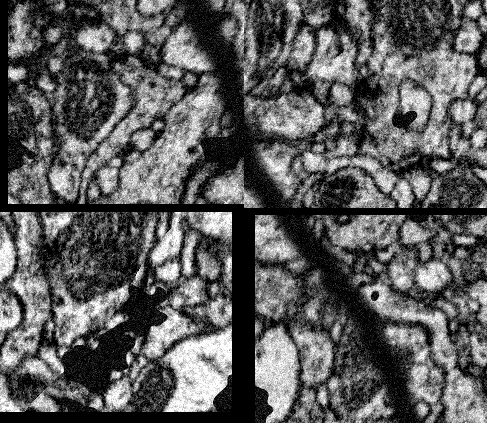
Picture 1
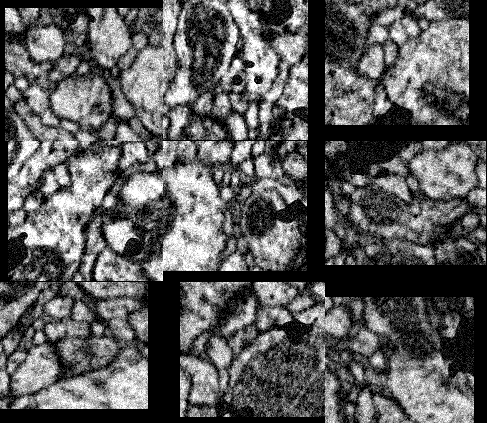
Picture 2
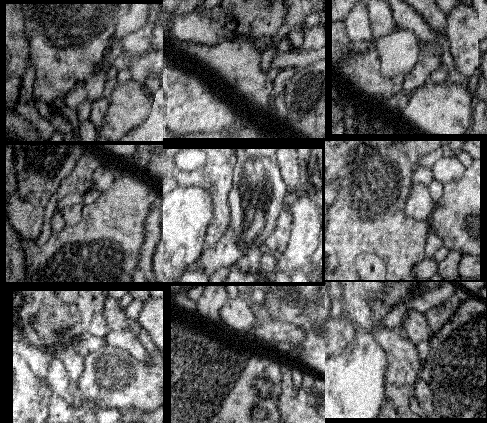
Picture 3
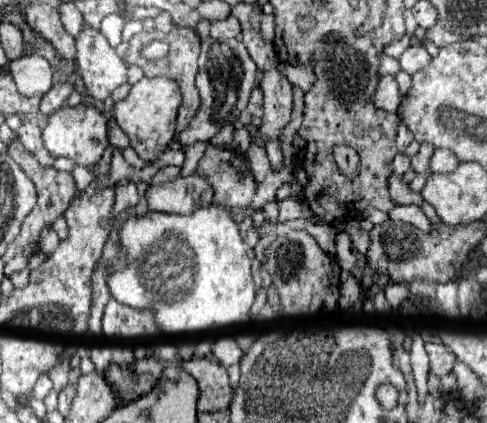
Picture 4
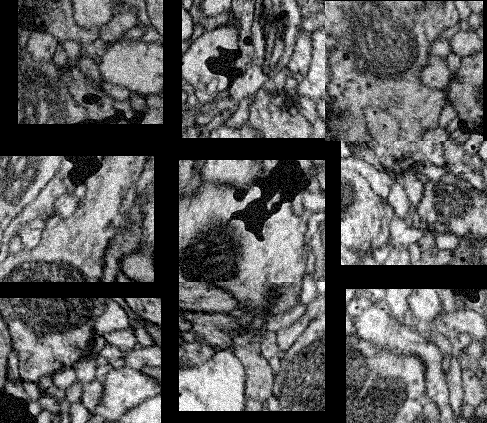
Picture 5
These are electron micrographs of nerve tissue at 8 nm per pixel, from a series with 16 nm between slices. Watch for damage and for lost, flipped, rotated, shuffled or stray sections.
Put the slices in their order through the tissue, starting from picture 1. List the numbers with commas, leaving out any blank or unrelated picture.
1, 5, 3, 4, 2

